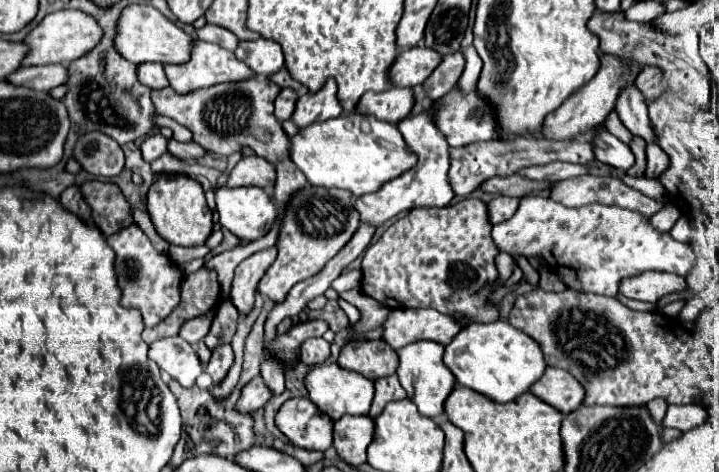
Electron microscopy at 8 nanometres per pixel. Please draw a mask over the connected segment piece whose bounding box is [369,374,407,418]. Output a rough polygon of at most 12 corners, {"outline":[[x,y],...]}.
{"outline":[[395,374],[375,380],[369,418],[407,394]]}

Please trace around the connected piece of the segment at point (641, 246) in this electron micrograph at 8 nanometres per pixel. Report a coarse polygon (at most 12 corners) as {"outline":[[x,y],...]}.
{"outline":[[521,198],[499,252],[617,298],[647,270],[687,278],[689,244],[639,212]]}

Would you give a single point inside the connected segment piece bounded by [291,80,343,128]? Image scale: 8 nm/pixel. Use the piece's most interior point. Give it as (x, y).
(311, 108)

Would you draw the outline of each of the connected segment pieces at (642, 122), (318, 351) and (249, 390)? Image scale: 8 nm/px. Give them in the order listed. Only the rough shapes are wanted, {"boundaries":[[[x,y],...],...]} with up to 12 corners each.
{"boundaries":[[[635,84],[617,100],[617,114],[633,136],[657,144],[647,100]],[[311,338],[301,344],[299,360],[307,366],[323,364],[329,342]],[[257,376],[241,390],[239,412],[255,412],[273,392]]]}

